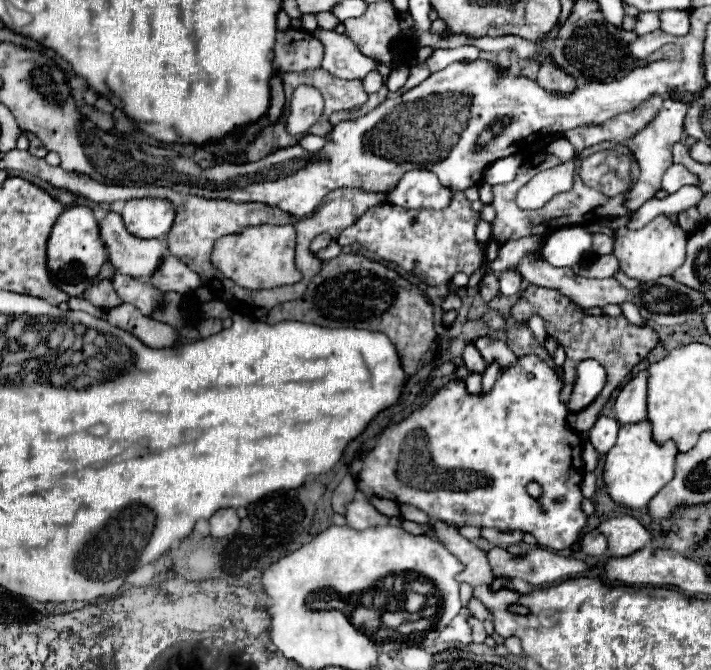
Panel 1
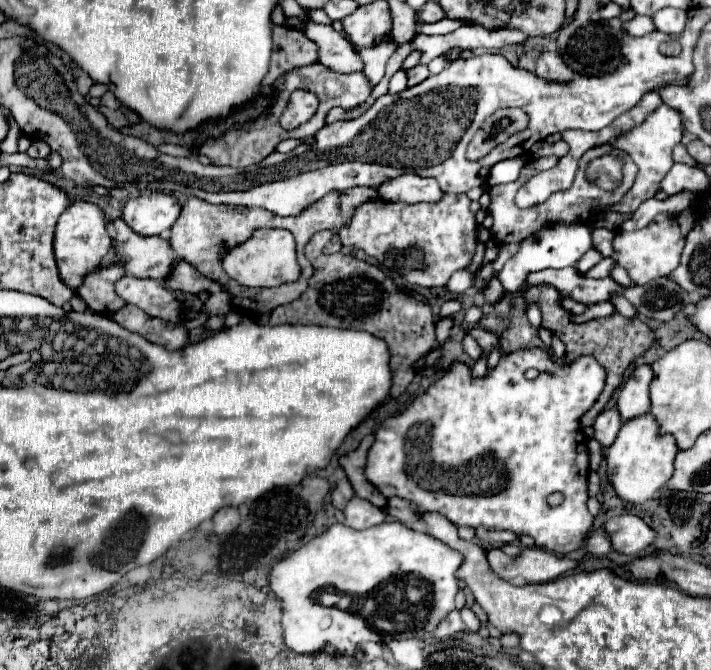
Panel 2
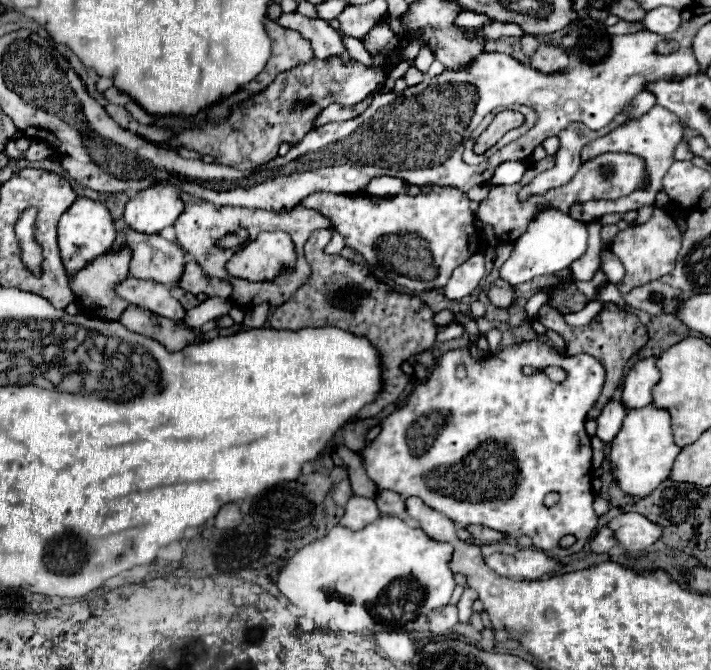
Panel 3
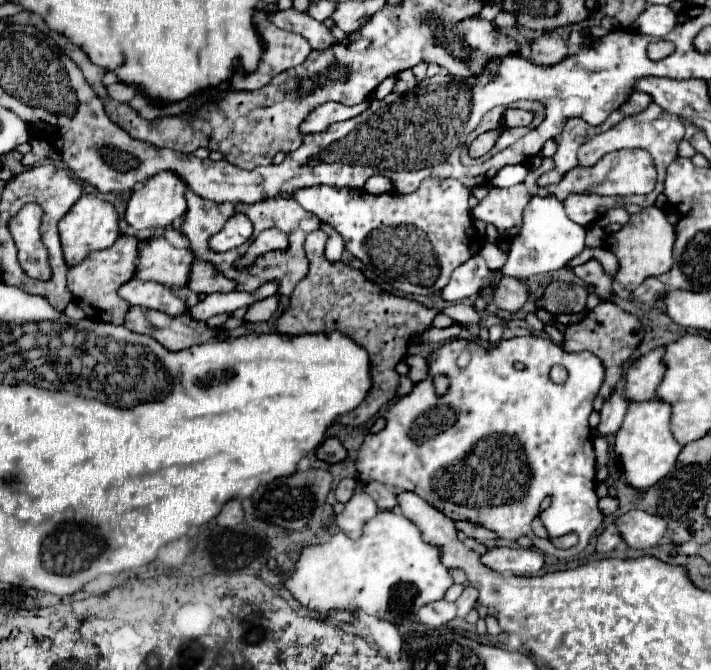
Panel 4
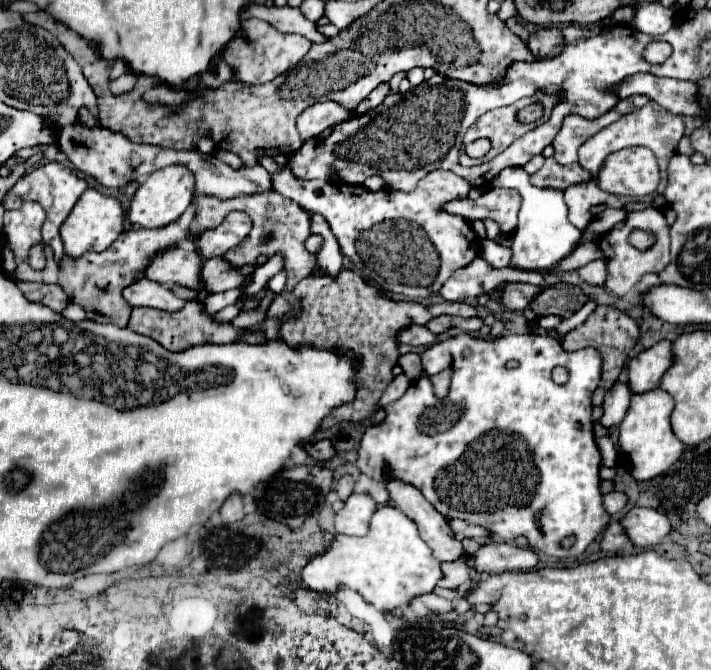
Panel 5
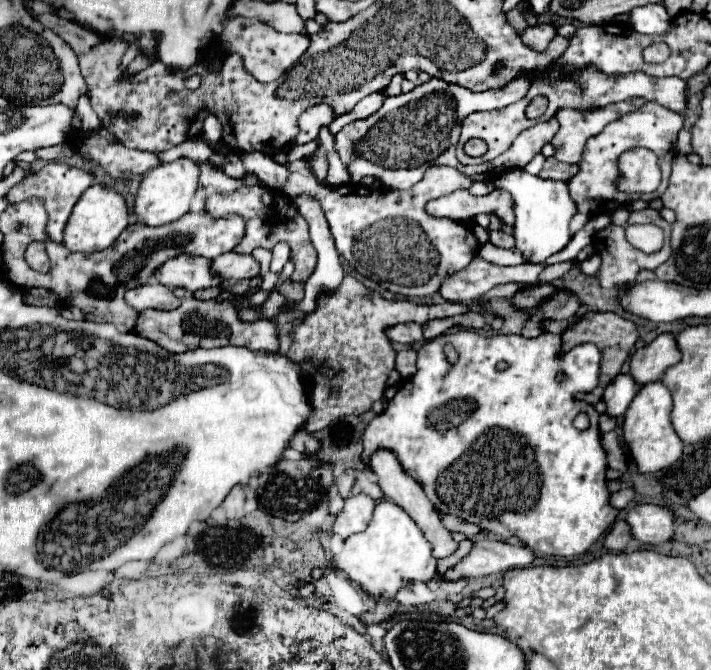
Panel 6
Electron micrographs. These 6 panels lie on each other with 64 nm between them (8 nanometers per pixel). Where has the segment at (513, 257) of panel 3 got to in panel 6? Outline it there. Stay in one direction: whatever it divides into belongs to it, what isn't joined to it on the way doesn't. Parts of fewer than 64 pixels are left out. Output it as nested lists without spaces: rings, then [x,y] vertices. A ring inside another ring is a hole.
[[[522,168],[508,170],[494,180],[496,188],[508,190],[516,204],[514,222],[514,248],[522,252],[526,264],[544,264],[550,256],[562,252],[570,242],[570,218],[576,214],[576,204],[570,200],[566,182],[540,180]]]

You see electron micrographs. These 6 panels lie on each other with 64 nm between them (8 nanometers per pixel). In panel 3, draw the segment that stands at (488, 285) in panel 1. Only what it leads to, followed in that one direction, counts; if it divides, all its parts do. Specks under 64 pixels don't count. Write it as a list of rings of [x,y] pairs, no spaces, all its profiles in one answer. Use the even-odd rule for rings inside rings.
[[[496,280],[488,290],[488,300],[498,308],[506,308],[512,302],[512,286],[502,280]]]

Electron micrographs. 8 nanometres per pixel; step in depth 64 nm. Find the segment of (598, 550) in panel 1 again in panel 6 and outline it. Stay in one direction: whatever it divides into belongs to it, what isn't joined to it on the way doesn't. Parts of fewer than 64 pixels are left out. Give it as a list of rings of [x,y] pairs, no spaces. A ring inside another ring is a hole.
[[[614,522],[604,536],[604,548],[608,550],[624,550],[626,544],[632,540],[630,526],[626,522]]]

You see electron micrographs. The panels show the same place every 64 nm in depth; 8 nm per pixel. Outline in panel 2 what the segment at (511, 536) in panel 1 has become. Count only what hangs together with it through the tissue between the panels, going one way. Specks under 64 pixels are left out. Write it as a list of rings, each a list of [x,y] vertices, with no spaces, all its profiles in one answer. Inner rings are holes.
[[[478,530],[476,536],[488,544],[492,544],[492,546],[502,546],[502,544],[510,544],[510,542],[518,540],[516,534],[500,532],[500,530]]]

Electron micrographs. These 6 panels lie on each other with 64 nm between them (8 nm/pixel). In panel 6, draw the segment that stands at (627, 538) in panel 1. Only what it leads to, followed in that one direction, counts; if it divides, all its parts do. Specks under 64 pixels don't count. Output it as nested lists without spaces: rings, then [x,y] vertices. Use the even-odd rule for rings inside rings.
[[[634,506],[626,514],[626,522],[632,538],[642,544],[666,542],[674,534],[674,514],[670,510],[662,510],[660,506]]]

